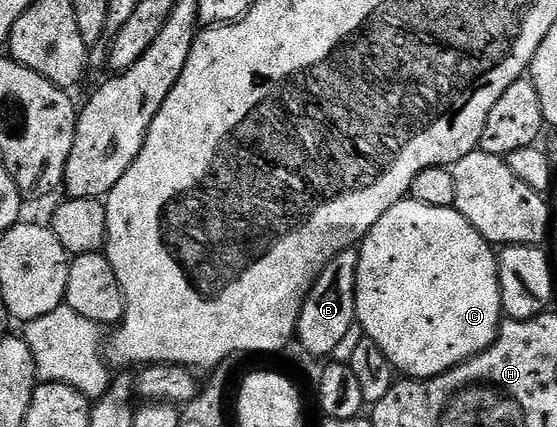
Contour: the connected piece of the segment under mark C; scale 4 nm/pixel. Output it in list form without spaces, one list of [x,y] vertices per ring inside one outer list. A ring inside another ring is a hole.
[[[405,199],[390,207],[378,223],[368,232],[363,241],[359,242],[358,275],[356,276],[356,320],[364,336],[368,337],[378,347],[382,347],[382,355],[390,359],[393,370],[397,374],[408,379],[423,379],[425,377],[437,377],[454,367],[458,367],[463,361],[469,361],[474,355],[486,351],[494,343],[497,331],[502,324],[502,295],[500,294],[500,280],[498,279],[498,253],[488,240],[474,227],[470,227],[468,220],[457,209],[446,207],[426,207],[426,203],[418,203],[411,199]]]

